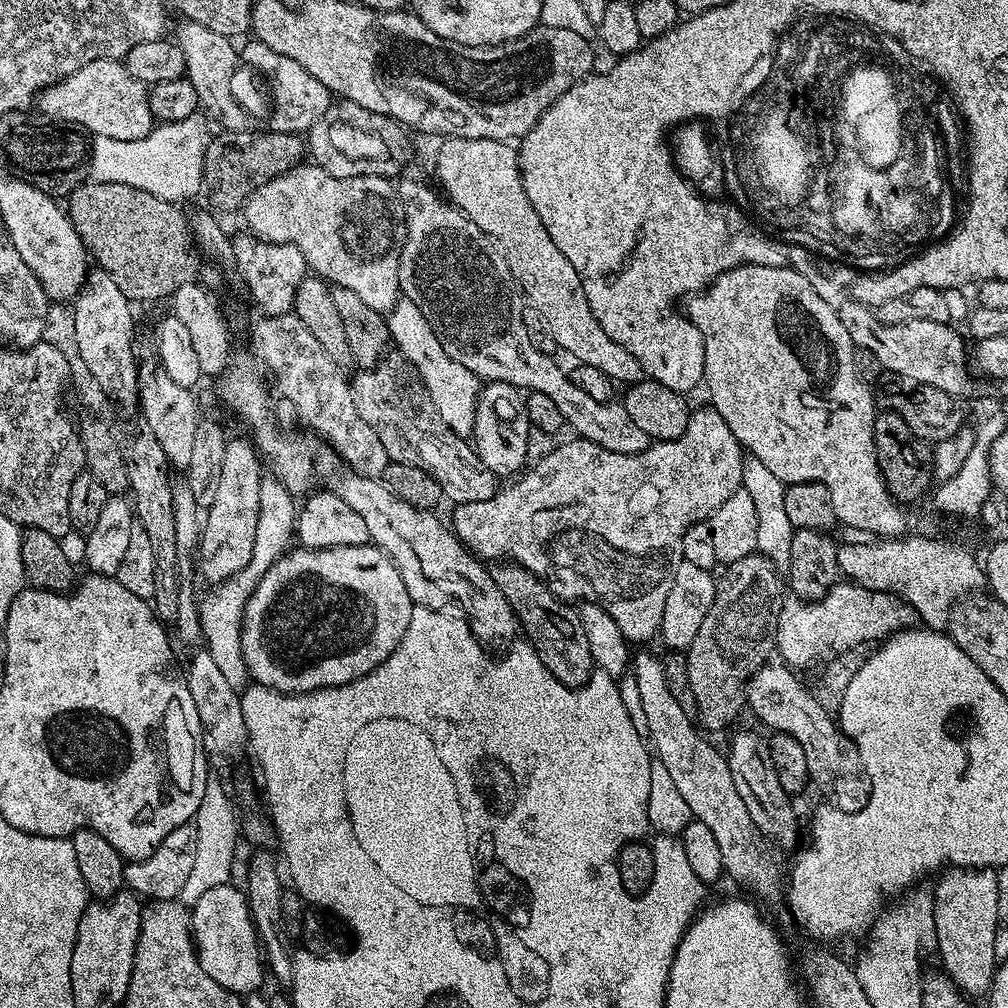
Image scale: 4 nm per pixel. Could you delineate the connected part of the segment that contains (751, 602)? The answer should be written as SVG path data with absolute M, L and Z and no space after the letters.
M759 554L747 556L727 565L723 571L724 577L721 575L716 581L716 593L710 606L710 614L706 614L706 619L698 629L698 638L694 638L694 642L686 649L688 658L686 675L696 699L695 711L700 712L699 723L712 732L722 731L724 724L734 723L739 718L740 711L745 711L748 681L763 664L769 663L771 656L768 655L771 652L773 655L777 651L776 627L780 607L786 599L785 581L781 573L780 576L776 573L779 572L777 565L766 556Z

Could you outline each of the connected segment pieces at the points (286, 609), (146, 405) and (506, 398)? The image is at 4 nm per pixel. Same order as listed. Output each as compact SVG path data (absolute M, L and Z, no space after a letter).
M371 543L337 548L293 547L273 562L270 570L266 570L263 576L257 579L255 588L248 594L248 604L244 607L244 621L240 624L242 658L248 667L248 675L255 683L279 692L313 692L319 688L341 688L344 684L370 674L370 670L374 670L382 662L386 662L390 654L394 654L398 642L402 642L402 634L406 634L406 626L410 626L413 607L410 594L406 590L406 582L402 582L402 574L398 574L394 562L381 548Z
M161 366L139 369L140 374L140 398L138 406L144 410L143 423L152 429L154 438L158 438L158 446L166 454L169 465L173 469L187 469L190 462L190 450L192 449L192 434L194 431L194 419L192 416L201 415L200 408L196 405L196 392L191 388L178 386L178 382L170 379L170 374Z
M487 381L481 387L480 397L476 400L476 417L470 440L480 461L497 478L515 477L529 463L528 432L530 433L530 425L524 397L525 393L513 385L502 381Z

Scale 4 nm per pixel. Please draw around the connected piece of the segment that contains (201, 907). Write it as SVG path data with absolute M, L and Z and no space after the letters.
M229 882L214 890L206 890L206 894L191 905L192 938L196 941L200 965L218 986L237 994L256 994L261 991L264 976L266 980L266 960L248 909L248 897L234 885Z

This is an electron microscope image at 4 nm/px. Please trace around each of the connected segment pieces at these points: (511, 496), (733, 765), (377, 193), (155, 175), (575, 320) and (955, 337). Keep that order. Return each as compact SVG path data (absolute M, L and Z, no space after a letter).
M711 406L700 408L697 412L695 409L688 417L686 430L677 440L649 443L648 448L638 454L614 454L614 450L606 450L589 440L571 439L565 444L558 445L553 452L546 453L536 465L533 463L523 475L509 483L513 483L509 488L501 487L492 499L486 502L466 502L455 505L451 509L453 511L452 520L450 519L451 527L455 531L456 537L464 543L464 547L473 556L486 562L520 564L526 570L530 570L530 574L534 574L543 584L547 584L559 600L600 604L602 610L606 610L606 614L610 614L610 618L614 618L614 622L618 622L618 630L622 630L624 637L633 645L640 644L643 640L653 639L655 641L660 631L662 610L666 610L666 598L670 594L670 586L674 582L674 574L680 563L684 561L682 538L691 524L707 521L712 513L718 510L718 506L722 506L722 502L726 502L726 498L730 498L730 494L734 494L742 486L742 470L746 453L741 448L738 438L734 438L734 434L730 434L730 426L726 426L722 414L718 414L718 410Z
M736 732L726 747L730 775L734 778L734 787L742 802L746 805L754 826L768 837L773 845L781 844L792 848L796 844L796 812L792 809L793 797L778 782L778 773L774 771L774 761L770 759L768 741L756 732Z
M301 162L288 172L276 176L270 182L266 182L262 186L258 186L248 195L247 200L242 205L242 213L244 212L244 220L247 231L251 232L260 240L266 242L274 242L275 244L293 244L298 246L298 250L302 250L302 254L306 258L309 269L320 279L328 281L329 285L345 288L346 290L354 290L354 294L358 294L358 298L362 298L362 302L366 302L366 306L370 306L370 310L378 310L379 312L388 313L401 299L400 283L398 282L398 266L400 265L400 251L404 245L404 207L400 204L400 196L396 193L396 184L386 176L355 176L354 178L338 178L334 174L330 174L326 169L320 167L315 162Z
M203 115L182 118L182 122L173 124L161 123L153 127L146 138L138 138L134 142L122 142L118 138L95 137L90 144L90 176L92 180L102 182L122 182L126 186L138 186L138 190L146 190L146 194L154 194L163 200L183 201L183 196L192 196L202 188L204 178L204 155L208 149L210 131Z
M486 138L445 139L436 152L436 176L447 199L455 204L494 243L506 258L523 299L538 312L543 327L553 335L557 349L569 352L573 361L602 370L617 385L627 386L645 379L642 366L626 346L618 346L598 326L598 318L586 302L578 270L546 234L542 218L534 214L520 177L520 157L511 143Z
M849 299L848 304L839 305L842 326L846 326L846 334L850 334L852 343L865 347L878 358L883 371L893 376L910 378L914 382L922 382L926 386L938 386L938 390L946 390L946 394L957 398L972 396L976 392L976 384L968 373L970 356L964 353L965 337L955 332L951 323L902 322L887 324L882 322L868 305Z

